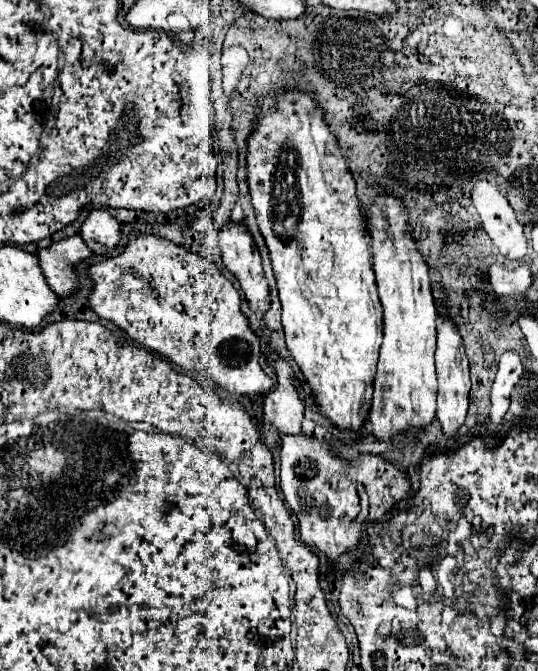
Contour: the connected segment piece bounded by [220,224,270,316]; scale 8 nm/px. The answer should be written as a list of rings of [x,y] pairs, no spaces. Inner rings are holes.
[[[228,224],[220,232],[220,252],[224,266],[238,278],[250,310],[262,316],[270,308],[270,294],[254,238],[244,226]]]

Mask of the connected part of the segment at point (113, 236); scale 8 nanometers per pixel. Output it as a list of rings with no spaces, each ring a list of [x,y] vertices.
[[[92,210],[86,218],[86,222],[82,224],[80,236],[84,238],[84,242],[96,242],[100,246],[106,248],[108,254],[112,254],[116,250],[116,246],[120,244],[120,224],[116,218],[112,218],[106,210]]]

